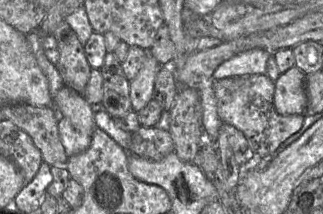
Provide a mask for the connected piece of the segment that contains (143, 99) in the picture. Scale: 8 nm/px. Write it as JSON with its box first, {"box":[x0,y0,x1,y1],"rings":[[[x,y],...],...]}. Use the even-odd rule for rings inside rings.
{"box":[130,53,162,112],"rings":[[[147,53],[138,76],[130,82],[132,111],[140,112],[153,99],[155,78],[161,67],[162,65]]]}

